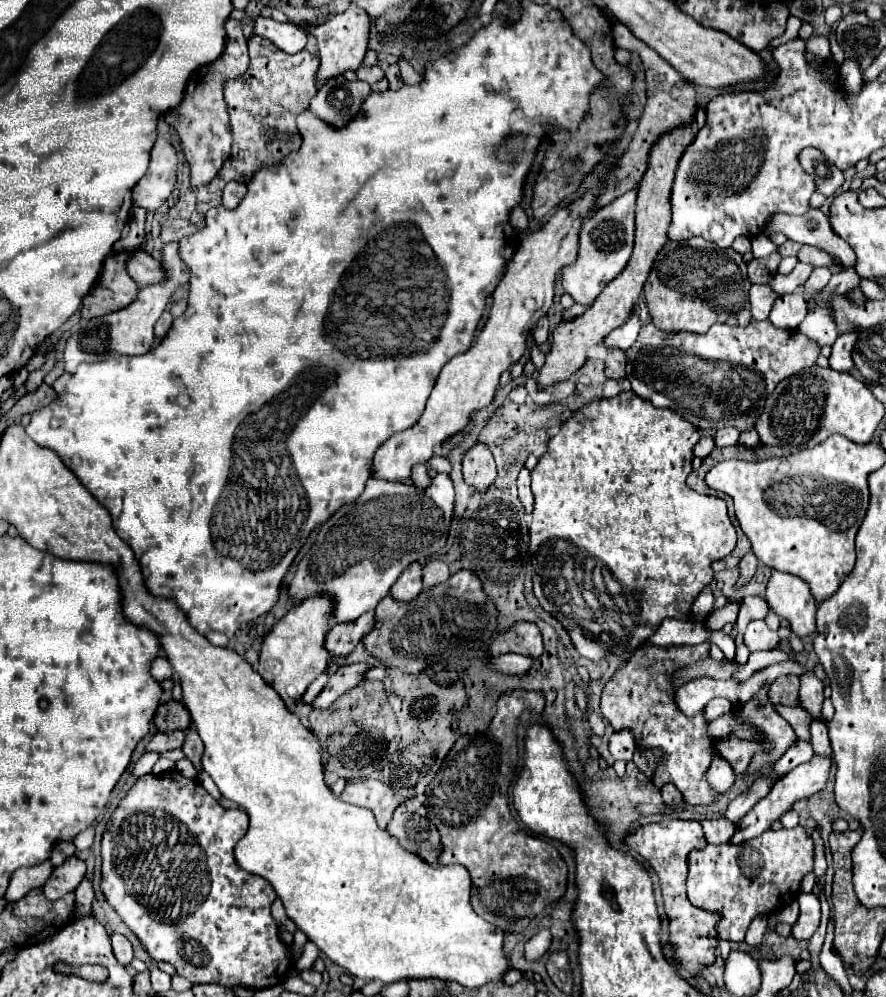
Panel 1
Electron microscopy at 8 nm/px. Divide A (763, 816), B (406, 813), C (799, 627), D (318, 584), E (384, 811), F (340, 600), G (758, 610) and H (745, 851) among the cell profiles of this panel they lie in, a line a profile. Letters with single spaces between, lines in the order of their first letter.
A
B
C
D F
E
G
H

